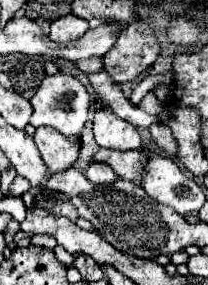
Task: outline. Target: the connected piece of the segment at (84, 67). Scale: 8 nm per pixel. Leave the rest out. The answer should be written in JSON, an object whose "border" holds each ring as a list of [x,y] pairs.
{"border":[[[90,57],[90,59],[84,59],[84,61],[76,61],[74,65],[82,73],[96,73],[96,71],[104,69],[104,59],[102,57]]]}

